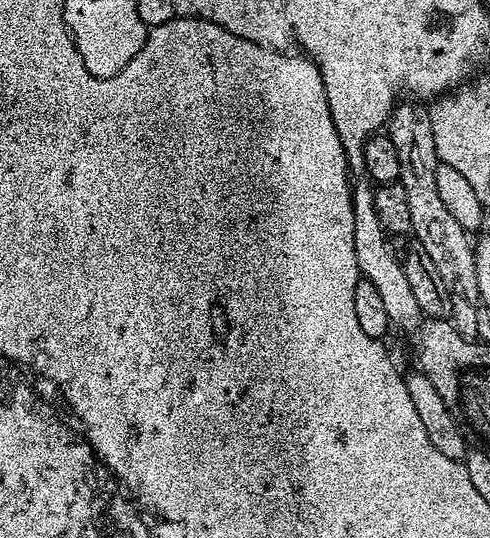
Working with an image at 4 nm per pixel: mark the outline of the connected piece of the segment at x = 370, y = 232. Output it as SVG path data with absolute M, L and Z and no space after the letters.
M361 178L361 181L352 185L353 213L355 214L355 258L357 271L364 279L375 286L379 299L387 310L387 318L394 329L416 325L422 319L419 302L415 302L415 294L411 294L411 285L407 283L404 263L393 253L389 245L391 236L382 228L379 214L376 213L374 189L370 181Z

